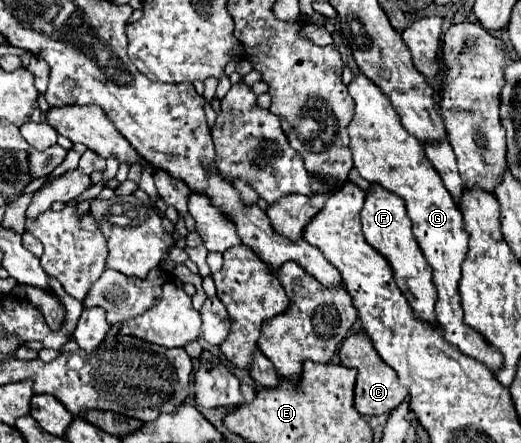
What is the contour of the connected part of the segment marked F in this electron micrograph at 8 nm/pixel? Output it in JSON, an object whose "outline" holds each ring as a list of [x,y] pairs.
{"outline":[[[373,185],[373,191],[367,195],[363,211],[361,211],[361,223],[363,223],[365,241],[387,259],[387,263],[391,265],[395,283],[407,297],[415,315],[429,325],[437,325],[437,317],[435,317],[437,289],[433,285],[433,269],[425,261],[421,249],[411,233],[411,221],[407,217],[405,203],[401,201],[401,197],[393,195],[391,191],[387,191],[379,185]]]}

